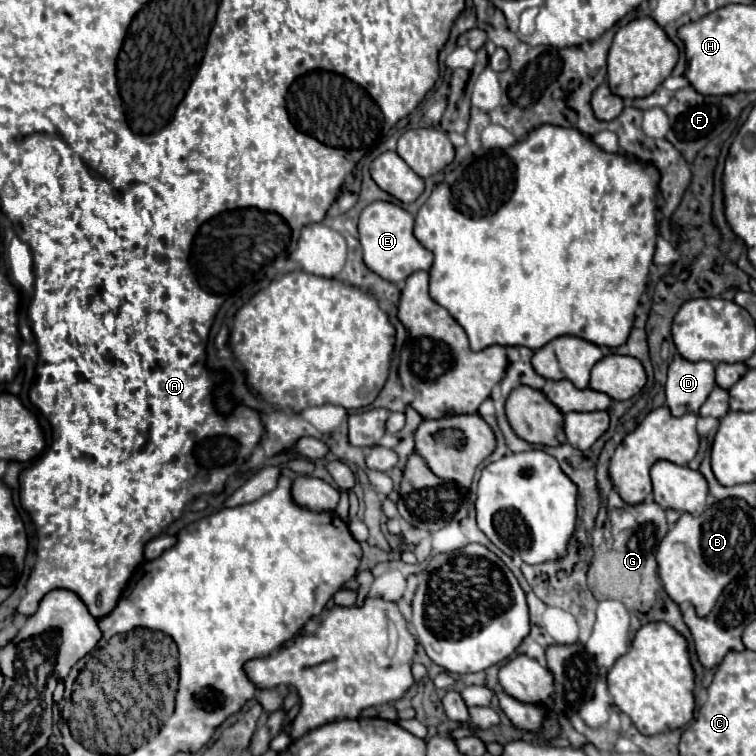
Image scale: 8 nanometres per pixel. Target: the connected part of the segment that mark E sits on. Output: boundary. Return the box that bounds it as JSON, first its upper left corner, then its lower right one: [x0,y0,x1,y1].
[358,202,432,284]

